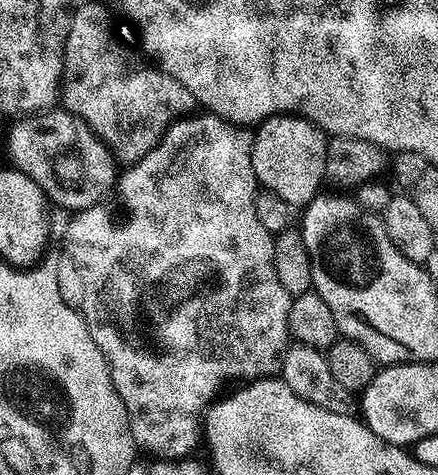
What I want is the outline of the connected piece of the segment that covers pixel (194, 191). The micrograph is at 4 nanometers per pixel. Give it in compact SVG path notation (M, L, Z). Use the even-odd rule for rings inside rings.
M192 113L177 119L163 132L161 141L148 155L128 166L124 175L122 172L113 198L108 197L89 209L74 212L63 231L63 252L57 255L57 285L61 289L61 297L65 297L67 304L83 318L97 349L101 349L109 365L111 380L127 410L136 448L157 459L190 456L191 450L201 443L201 412L224 390L223 379L250 381L274 376L280 370L283 353L289 343L287 313L292 296L281 289L273 269L274 238L265 225L257 221L257 212L253 210L257 180L253 173L252 138L252 132L246 126L231 123L219 115Z

